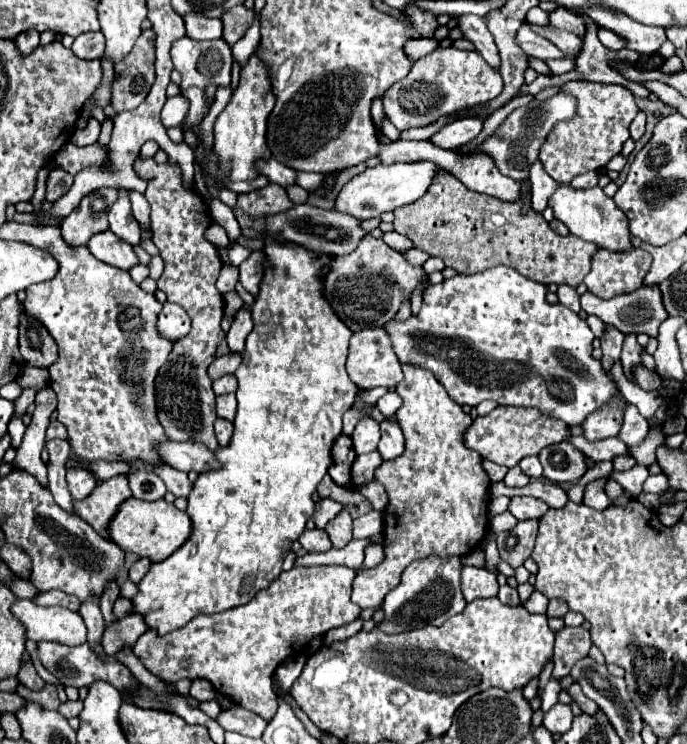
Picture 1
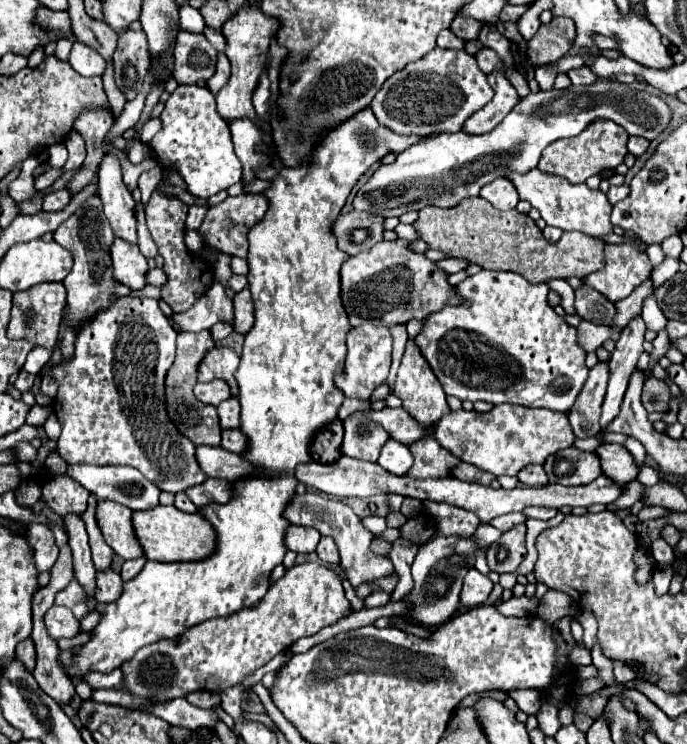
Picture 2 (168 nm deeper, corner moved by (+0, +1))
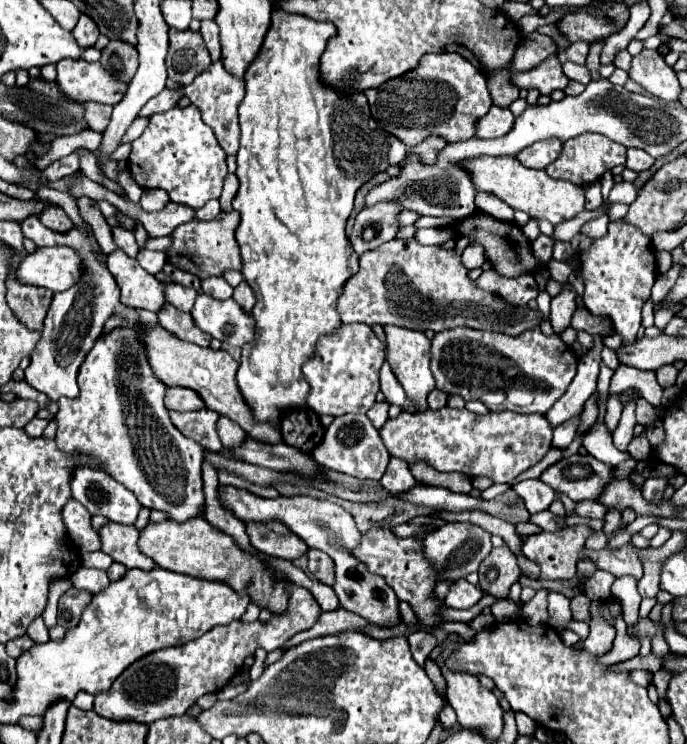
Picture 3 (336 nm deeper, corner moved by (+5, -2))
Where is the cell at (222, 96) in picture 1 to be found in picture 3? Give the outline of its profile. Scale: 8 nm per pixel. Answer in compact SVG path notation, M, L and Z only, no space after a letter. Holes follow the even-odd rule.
M213 20L209 22L201 22L201 34L205 38L205 44L211 52L211 60L219 60L221 58L221 44L219 44L219 28Z

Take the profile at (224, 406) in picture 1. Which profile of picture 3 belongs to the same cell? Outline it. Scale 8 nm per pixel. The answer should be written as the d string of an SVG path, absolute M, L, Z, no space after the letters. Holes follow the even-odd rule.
M225 416L219 418L217 432L219 432L219 438L223 442L223 448L237 448L237 444L243 444L245 436L247 436L239 424L235 424L233 420L229 420Z

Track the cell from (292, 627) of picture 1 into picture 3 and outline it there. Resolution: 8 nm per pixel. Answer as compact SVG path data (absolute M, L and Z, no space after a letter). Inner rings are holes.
M289 584L289 608L285 614L273 616L267 624L259 620L243 624L237 620L233 624L217 626L189 644L157 650L133 662L107 692L95 696L95 712L109 720L133 720L147 726L159 718L183 716L203 694L227 686L229 680L241 672L243 660L255 654L257 646L263 646L267 652L277 650L297 632L311 628L319 614L321 608L311 592L297 584Z

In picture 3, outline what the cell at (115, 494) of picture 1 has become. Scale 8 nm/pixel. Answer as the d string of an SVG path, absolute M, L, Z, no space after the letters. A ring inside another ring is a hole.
M115 522L105 524L99 530L103 552L113 558L113 562L121 562L127 568L141 568L141 570L153 570L157 564L147 558L139 546L139 532L133 526L121 526Z

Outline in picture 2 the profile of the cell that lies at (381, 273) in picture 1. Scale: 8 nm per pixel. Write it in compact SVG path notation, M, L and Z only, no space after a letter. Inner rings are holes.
M396 239L396 241L380 241L370 251L362 251L354 257L348 257L340 271L342 279L342 305L348 313L350 325L358 327L366 321L372 321L374 325L392 327L394 323L406 323L410 319L422 319L434 311L440 311L444 303L456 305L460 299L454 297L454 287L446 281L446 273L436 267L436 263L428 261L424 255L414 253L408 249L408 241Z

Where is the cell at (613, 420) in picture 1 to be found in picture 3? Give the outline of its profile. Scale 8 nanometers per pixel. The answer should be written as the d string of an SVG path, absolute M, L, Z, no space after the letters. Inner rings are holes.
M625 220L609 222L607 234L593 240L587 250L577 254L577 268L585 284L585 308L597 316L611 318L615 330L623 336L623 344L635 342L637 330L641 326L641 308L649 298L651 286L657 278L657 258L651 238L639 228L625 224Z

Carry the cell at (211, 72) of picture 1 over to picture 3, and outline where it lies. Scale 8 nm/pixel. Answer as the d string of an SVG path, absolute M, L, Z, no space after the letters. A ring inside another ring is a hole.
M169 28L167 74L175 84L191 84L211 64L201 32Z

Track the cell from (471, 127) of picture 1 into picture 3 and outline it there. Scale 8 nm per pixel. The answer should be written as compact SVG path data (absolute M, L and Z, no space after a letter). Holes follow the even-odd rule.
M491 106L489 114L483 116L481 122L477 122L477 138L501 138L509 128L513 128L515 116L509 108Z

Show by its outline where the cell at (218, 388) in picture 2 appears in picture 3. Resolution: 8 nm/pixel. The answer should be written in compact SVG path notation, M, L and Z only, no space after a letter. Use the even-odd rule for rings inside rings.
M167 388L165 392L165 408L169 412L187 412L187 410L201 410L205 404L197 396L197 392L189 388Z

